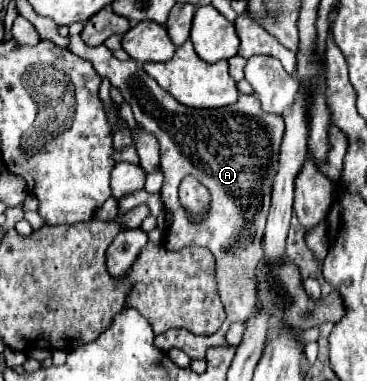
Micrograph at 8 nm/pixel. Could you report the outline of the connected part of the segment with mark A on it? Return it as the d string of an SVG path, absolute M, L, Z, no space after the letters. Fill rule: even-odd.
M70 36L66 50L70 50L82 60L88 60L102 78L110 80L110 84L116 86L124 100L132 106L138 124L146 132L156 136L160 144L160 170L164 174L160 196L164 208L172 214L172 224L164 230L162 238L164 248L181 250L196 244L208 248L216 256L215 278L227 315L220 330L210 336L196 336L184 328L178 328L154 338L154 346L160 352L178 348L186 352L192 360L204 360L208 348L226 346L226 332L230 324L244 322L248 320L248 316L252 316L252 312L256 312L254 272L260 256L264 256L262 236L270 210L272 184L278 170L284 120L282 116L268 114L260 108L260 100L256 98L256 94L252 94L254 90L246 80L238 82L238 90L242 96L232 106L216 110L196 110L176 102L170 92L160 88L156 80L144 72L140 62L122 62L114 58L104 44L88 46L80 36ZM188 174L194 174L206 188L210 188L212 194L210 212L200 224L192 224L178 202L178 186Z

